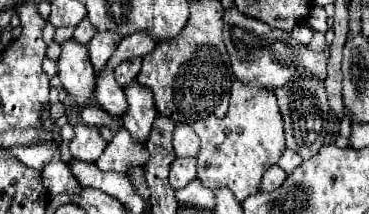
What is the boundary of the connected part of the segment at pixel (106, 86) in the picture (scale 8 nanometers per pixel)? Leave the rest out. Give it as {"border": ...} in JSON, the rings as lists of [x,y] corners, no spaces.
{"border":[[[104,67],[96,75],[94,83],[94,99],[96,103],[110,115],[122,115],[126,111],[126,99],[122,87],[114,79],[114,71]]]}

